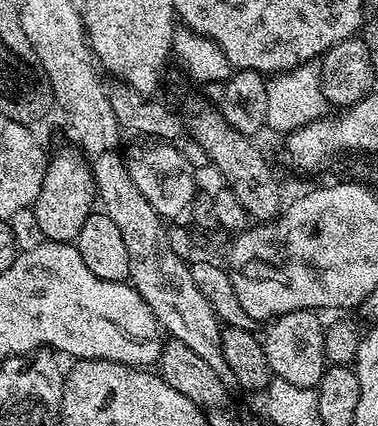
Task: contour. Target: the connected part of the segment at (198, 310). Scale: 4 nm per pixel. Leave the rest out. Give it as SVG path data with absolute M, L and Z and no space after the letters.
M108 154L105 157L91 157L86 161L92 169L94 188L99 203L100 200L102 202L101 209L117 224L122 240L125 241L126 252L130 257L130 284L146 300L163 331L202 356L202 360L213 369L224 385L233 387L236 377L222 355L219 319L202 292L198 291L191 265L172 250L163 219L135 188L128 178L127 167L118 157L116 154Z

